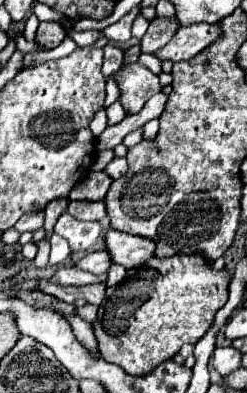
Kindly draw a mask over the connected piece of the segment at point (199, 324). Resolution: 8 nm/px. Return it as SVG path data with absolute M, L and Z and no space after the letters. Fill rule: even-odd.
M191 253L191 257L167 257L149 259L145 265L127 271L119 287L107 289L107 299L99 307L95 337L99 341L99 351L105 361L123 367L131 375L143 375L155 369L159 363L171 359L183 343L197 343L209 329L213 315L227 303L227 285L231 275L227 269L215 269L207 257Z

